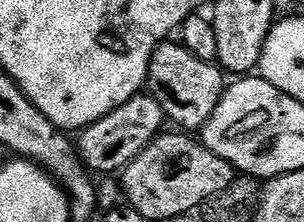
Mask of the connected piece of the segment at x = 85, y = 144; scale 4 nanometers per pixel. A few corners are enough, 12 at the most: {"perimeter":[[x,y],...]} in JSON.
{"perimeter":[[133,97],[77,134],[91,174],[121,174],[156,140],[166,112]]}

